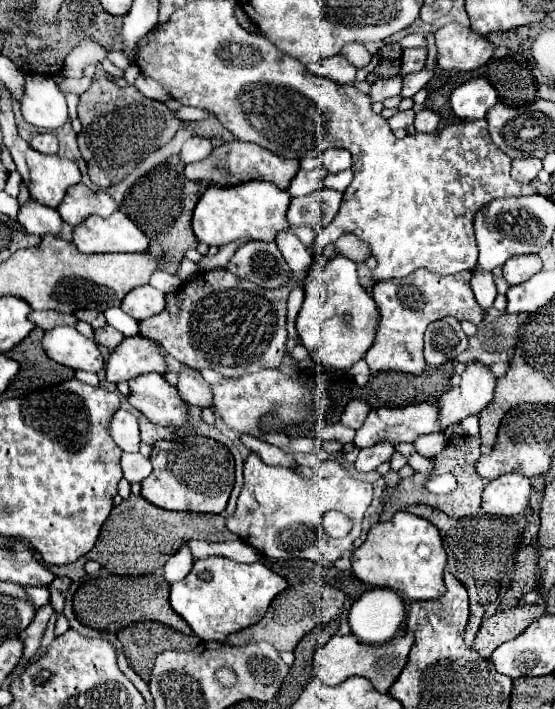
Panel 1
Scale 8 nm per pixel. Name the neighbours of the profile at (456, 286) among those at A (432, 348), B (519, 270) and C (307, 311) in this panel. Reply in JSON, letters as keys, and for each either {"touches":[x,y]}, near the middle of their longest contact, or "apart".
{"A":{"touches":[425,330]},"B":"apart","C":{"touches":[378,325]}}

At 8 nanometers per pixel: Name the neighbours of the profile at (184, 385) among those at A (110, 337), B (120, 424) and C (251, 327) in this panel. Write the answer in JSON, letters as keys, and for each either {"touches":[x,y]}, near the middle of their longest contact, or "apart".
{"A":"apart","B":"apart","C":{"touches":[191,367]}}

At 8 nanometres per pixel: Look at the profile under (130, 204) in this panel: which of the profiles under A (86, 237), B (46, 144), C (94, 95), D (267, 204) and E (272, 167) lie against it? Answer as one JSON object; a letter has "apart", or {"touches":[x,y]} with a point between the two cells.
{"A":{"touches":[138,227]},"B":"apart","C":{"touches":[131,172]},"D":{"touches":[192,215]},"E":{"touches":[193,182]}}

